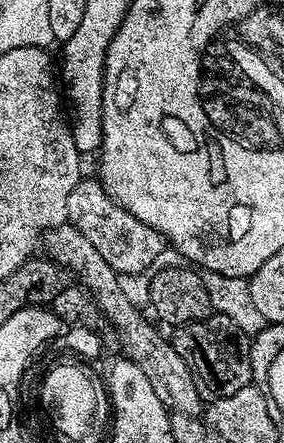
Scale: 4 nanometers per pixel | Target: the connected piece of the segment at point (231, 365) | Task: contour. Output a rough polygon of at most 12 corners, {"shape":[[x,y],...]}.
{"shape":[[229,317],[169,338],[200,399],[252,386],[249,343]]}

